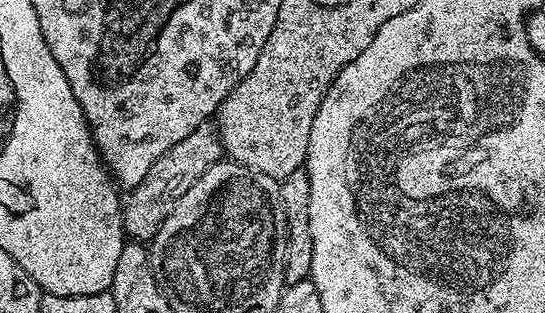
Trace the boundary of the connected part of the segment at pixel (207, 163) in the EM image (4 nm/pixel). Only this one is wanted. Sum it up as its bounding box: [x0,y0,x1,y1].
[122,122,224,241]

